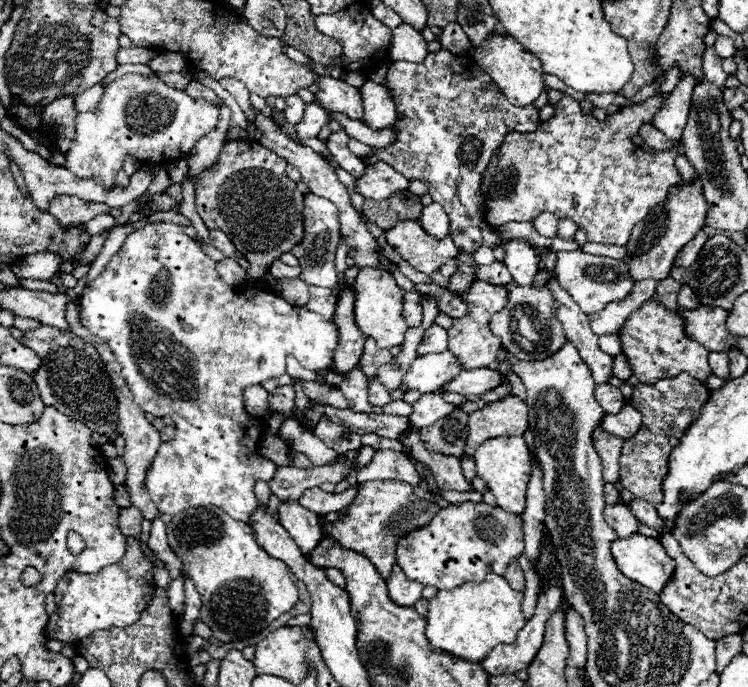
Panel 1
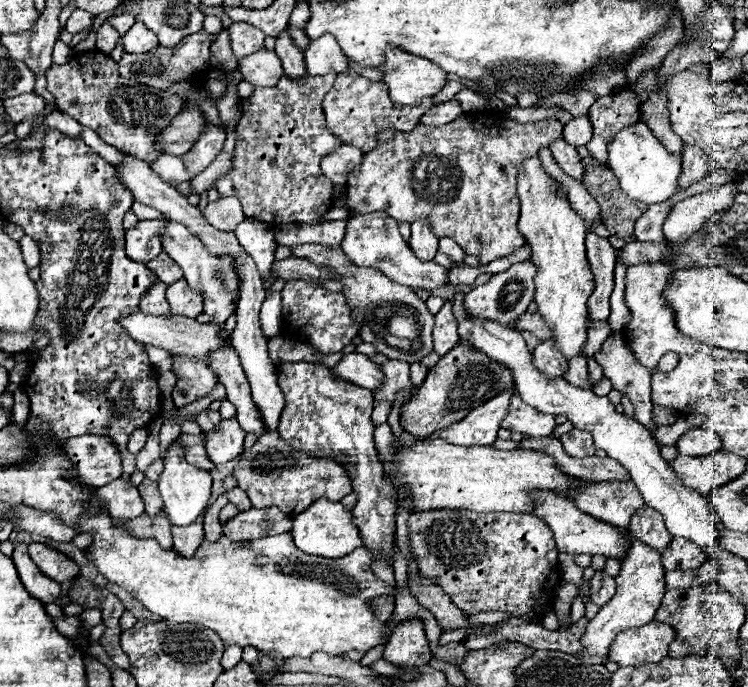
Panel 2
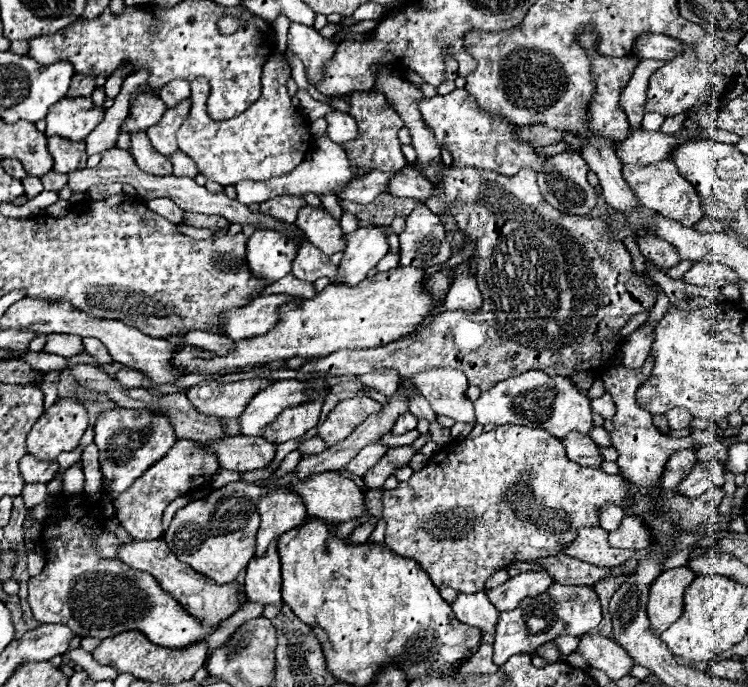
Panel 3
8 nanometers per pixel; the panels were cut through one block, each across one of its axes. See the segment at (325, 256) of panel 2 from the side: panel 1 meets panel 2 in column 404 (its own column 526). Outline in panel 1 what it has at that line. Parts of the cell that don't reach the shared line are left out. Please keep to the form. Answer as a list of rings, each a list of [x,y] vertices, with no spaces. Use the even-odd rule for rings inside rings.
[[[516,286],[508,292],[506,308],[490,318],[490,330],[502,340],[502,346],[512,352],[518,360],[538,362],[546,360],[566,344],[566,336],[560,320],[556,318],[556,302],[548,288],[544,286]]]

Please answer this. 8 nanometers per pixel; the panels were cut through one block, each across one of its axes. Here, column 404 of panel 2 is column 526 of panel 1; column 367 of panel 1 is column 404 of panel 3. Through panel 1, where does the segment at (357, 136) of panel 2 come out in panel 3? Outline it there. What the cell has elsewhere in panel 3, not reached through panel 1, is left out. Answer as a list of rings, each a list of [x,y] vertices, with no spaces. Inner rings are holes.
[[[352,92],[350,116],[358,122],[358,130],[360,130],[360,136],[344,146],[354,172],[356,172],[356,168],[390,172],[390,170],[400,170],[406,166],[404,154],[400,150],[402,144],[396,136],[396,132],[404,124],[402,124],[402,118],[394,110],[386,108],[386,96],[382,96],[380,92]]]

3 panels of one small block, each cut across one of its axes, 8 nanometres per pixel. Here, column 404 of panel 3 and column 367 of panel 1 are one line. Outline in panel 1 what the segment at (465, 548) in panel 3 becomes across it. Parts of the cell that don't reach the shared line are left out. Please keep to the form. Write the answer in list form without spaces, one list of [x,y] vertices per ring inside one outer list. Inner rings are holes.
[[[370,480],[366,484],[358,484],[356,498],[348,506],[348,512],[334,522],[326,522],[322,530],[342,548],[354,550],[372,560],[380,576],[388,580],[396,564],[396,542],[412,530],[430,524],[438,510],[440,506],[432,500],[432,494],[422,488],[414,488],[396,480]]]

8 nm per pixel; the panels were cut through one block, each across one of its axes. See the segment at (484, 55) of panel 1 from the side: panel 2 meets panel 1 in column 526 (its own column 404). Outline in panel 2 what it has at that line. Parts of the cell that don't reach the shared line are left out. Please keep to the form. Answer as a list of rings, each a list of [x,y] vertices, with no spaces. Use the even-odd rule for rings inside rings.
[[[388,48],[386,64],[382,68],[378,68],[378,70],[384,72],[384,84],[388,84],[390,98],[396,104],[402,104],[402,106],[418,106],[424,98],[436,96],[448,82],[446,72],[440,66],[432,64],[426,58],[418,58],[414,54],[408,54],[404,50],[400,50],[400,48]]]

